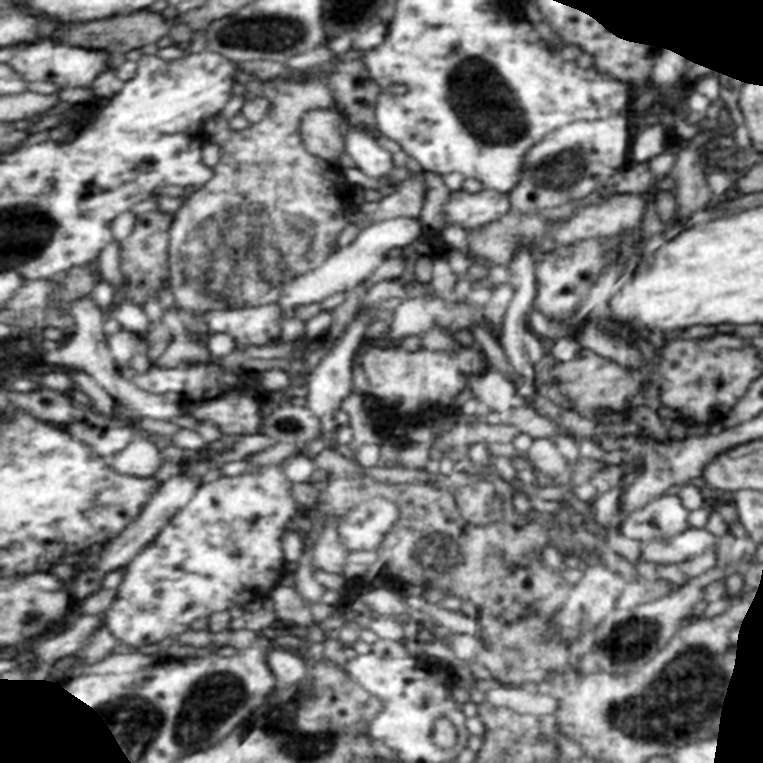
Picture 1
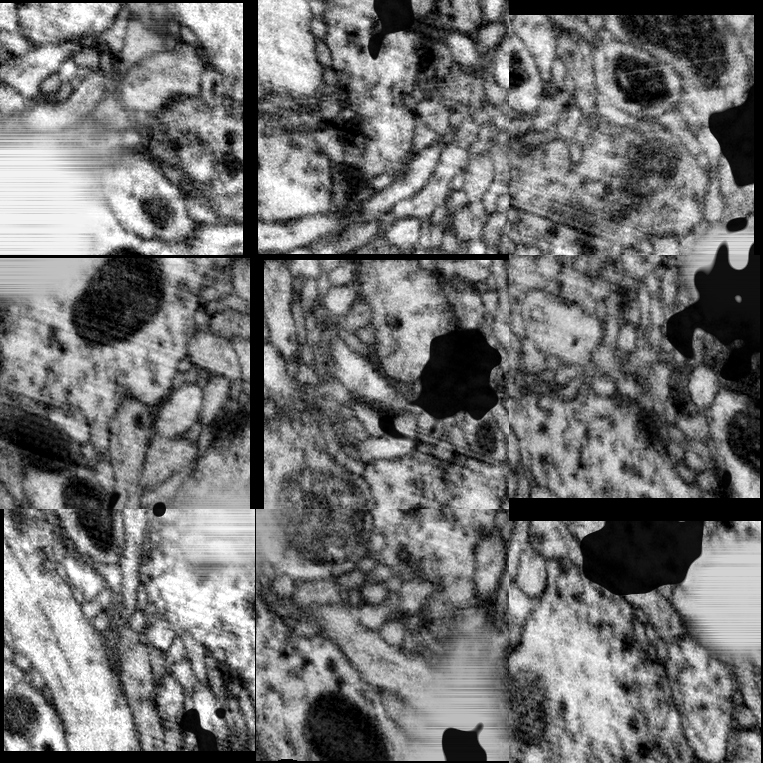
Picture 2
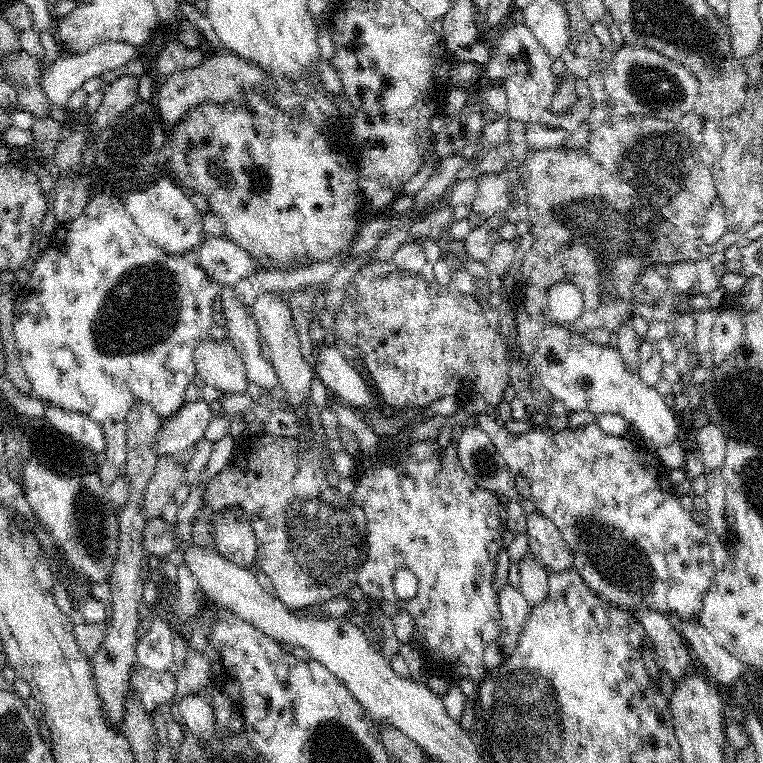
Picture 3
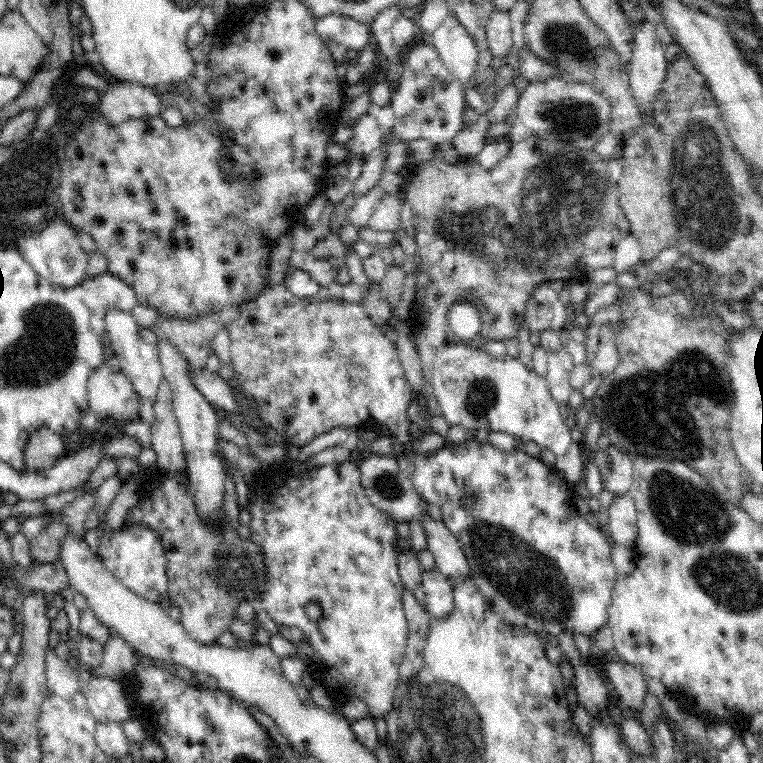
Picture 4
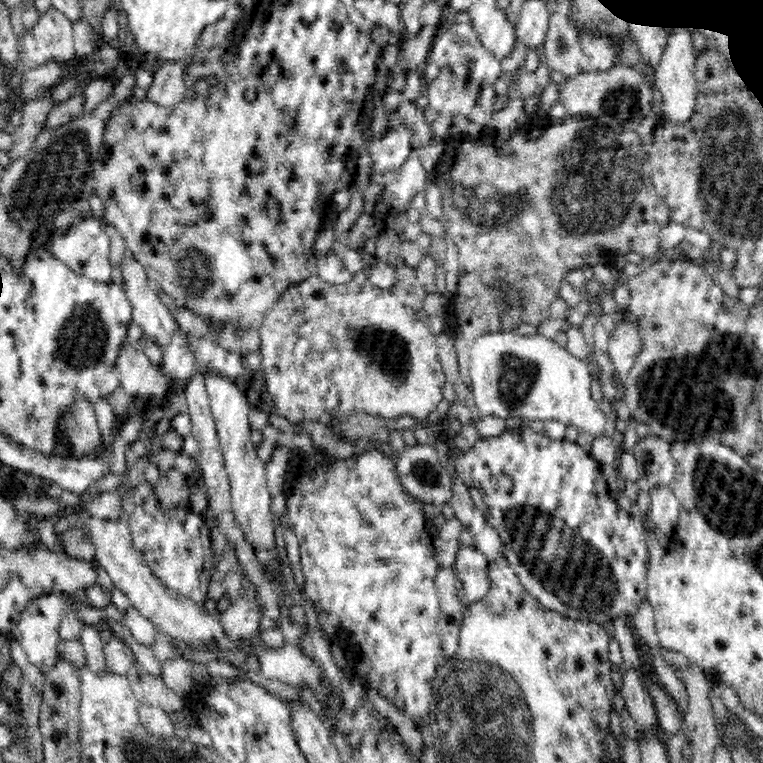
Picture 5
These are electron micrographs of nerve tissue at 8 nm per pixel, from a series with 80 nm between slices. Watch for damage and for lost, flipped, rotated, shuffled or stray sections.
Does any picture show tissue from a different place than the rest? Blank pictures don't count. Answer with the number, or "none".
none

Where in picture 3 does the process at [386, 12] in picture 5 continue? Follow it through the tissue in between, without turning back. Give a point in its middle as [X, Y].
[428, 5]

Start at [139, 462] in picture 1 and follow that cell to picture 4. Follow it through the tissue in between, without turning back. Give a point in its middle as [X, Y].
[439, 592]

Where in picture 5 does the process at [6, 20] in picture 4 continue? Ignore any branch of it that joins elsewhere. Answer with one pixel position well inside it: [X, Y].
[52, 39]

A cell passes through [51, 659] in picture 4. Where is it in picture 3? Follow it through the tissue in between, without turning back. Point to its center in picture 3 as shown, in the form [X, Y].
[156, 651]

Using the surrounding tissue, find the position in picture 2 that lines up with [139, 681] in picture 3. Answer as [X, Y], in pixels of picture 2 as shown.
[143, 655]

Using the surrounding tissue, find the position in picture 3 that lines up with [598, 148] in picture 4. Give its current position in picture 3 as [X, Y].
[690, 124]

